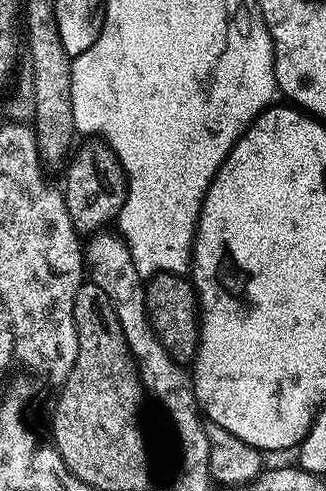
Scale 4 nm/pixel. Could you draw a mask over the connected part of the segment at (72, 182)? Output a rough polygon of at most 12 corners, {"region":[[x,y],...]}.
{"region":[[105,141],[74,151],[63,203],[93,232],[125,204],[127,174]]}

